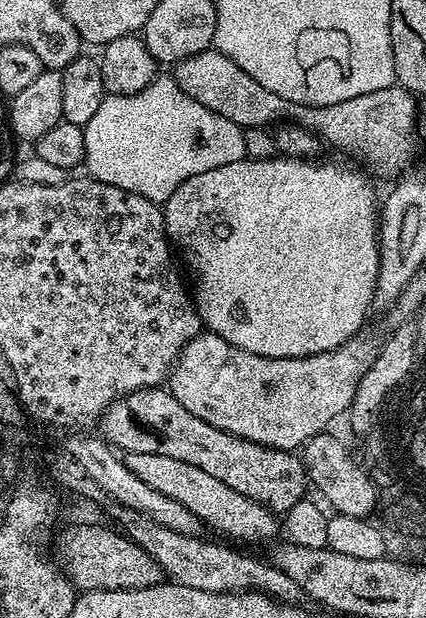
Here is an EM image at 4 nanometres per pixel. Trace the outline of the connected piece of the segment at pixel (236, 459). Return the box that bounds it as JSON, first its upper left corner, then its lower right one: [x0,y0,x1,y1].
[100,389,306,516]

